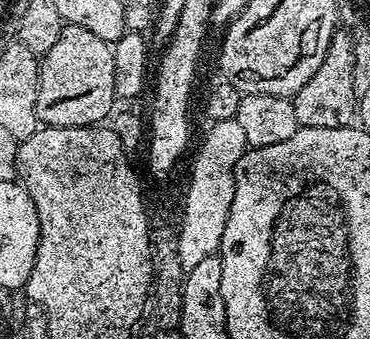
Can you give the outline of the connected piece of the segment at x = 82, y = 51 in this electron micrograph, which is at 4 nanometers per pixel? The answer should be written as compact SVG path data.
M64 24L61 39L53 43L48 53L42 54L39 62L37 115L40 122L47 127L81 127L106 122L117 104L114 55L114 48L97 39L93 31Z

